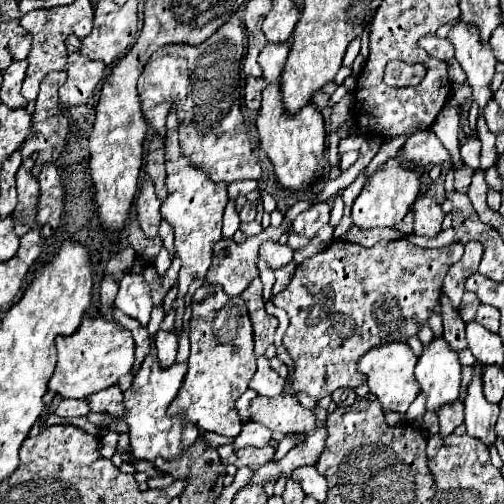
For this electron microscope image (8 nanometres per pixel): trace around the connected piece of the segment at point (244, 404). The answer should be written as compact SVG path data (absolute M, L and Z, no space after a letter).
M246 390L238 400L236 400L236 410L238 410L238 414L242 416L242 420L246 422L246 420L250 420L250 414L248 414L248 406L250 406L250 400L256 396L256 392L254 390Z

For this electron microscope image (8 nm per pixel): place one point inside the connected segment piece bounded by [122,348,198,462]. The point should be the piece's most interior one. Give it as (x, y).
(152, 433)

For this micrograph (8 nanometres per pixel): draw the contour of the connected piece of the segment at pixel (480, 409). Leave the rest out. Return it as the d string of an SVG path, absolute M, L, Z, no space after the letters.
M476 364L474 378L468 386L468 396L464 402L464 424L472 438L478 438L486 446L494 446L494 422L498 418L498 406L486 402L482 394L482 364Z

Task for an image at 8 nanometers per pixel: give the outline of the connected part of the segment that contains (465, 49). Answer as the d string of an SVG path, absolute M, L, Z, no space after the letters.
M460 20L450 30L448 40L456 48L454 58L466 72L466 84L472 88L472 100L478 104L480 116L484 116L484 108L492 98L490 82L494 76L496 58L488 44L482 46L482 42L478 42L478 30L462 24Z

